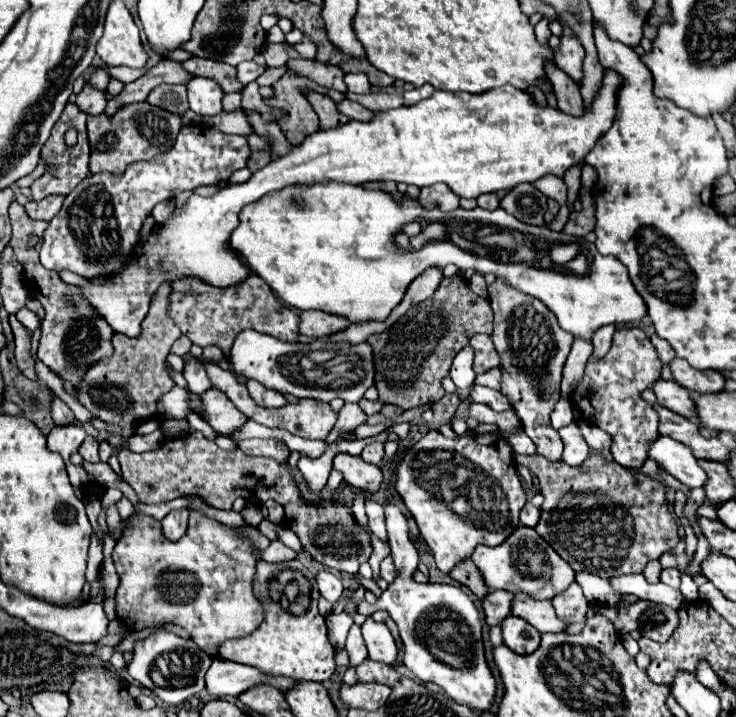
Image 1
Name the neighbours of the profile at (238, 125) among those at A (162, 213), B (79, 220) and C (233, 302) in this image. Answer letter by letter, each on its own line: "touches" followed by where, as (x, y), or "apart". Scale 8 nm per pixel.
A: apart
B: touches (222, 131)
C: apart

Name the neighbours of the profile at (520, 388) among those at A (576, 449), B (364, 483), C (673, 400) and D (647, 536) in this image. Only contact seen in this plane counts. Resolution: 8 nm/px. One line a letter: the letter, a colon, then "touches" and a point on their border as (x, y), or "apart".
A: touches (562, 445)
B: apart
C: apart
D: touches (547, 459)

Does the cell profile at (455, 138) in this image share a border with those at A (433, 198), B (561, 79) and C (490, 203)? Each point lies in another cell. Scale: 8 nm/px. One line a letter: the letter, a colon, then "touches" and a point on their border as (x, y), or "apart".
A: touches (445, 185)
B: touches (571, 115)
C: touches (485, 193)

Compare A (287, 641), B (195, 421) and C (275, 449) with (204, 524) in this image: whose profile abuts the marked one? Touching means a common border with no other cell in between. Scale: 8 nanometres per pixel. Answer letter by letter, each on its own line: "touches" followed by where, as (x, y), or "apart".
A: touches (262, 608)
B: apart
C: apart

